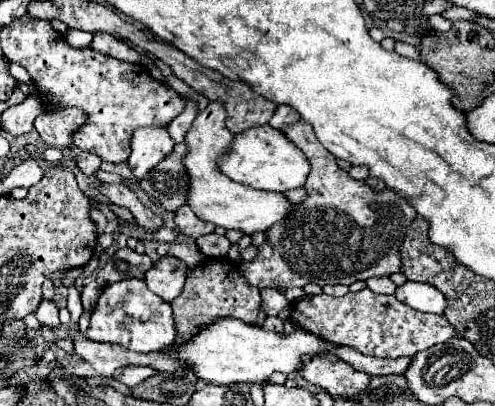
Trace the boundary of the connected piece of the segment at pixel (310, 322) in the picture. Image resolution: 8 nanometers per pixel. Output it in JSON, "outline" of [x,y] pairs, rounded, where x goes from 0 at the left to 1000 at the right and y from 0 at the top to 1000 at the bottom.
{"outline":[[[745,709],[701,719],[685,734],[661,724],[616,729],[588,749],[584,783],[628,823],[766,882],[838,877],[842,867],[855,867],[879,847],[899,847],[923,828],[899,778],[834,764],[830,754],[806,744],[794,724],[758,724]]]}

